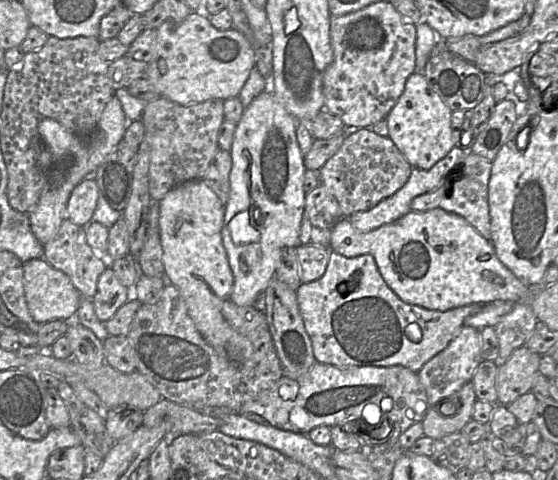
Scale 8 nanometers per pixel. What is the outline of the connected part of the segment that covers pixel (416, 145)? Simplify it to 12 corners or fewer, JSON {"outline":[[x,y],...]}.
{"outline":[[414,72],[387,116],[412,168],[455,147],[452,110]]}

